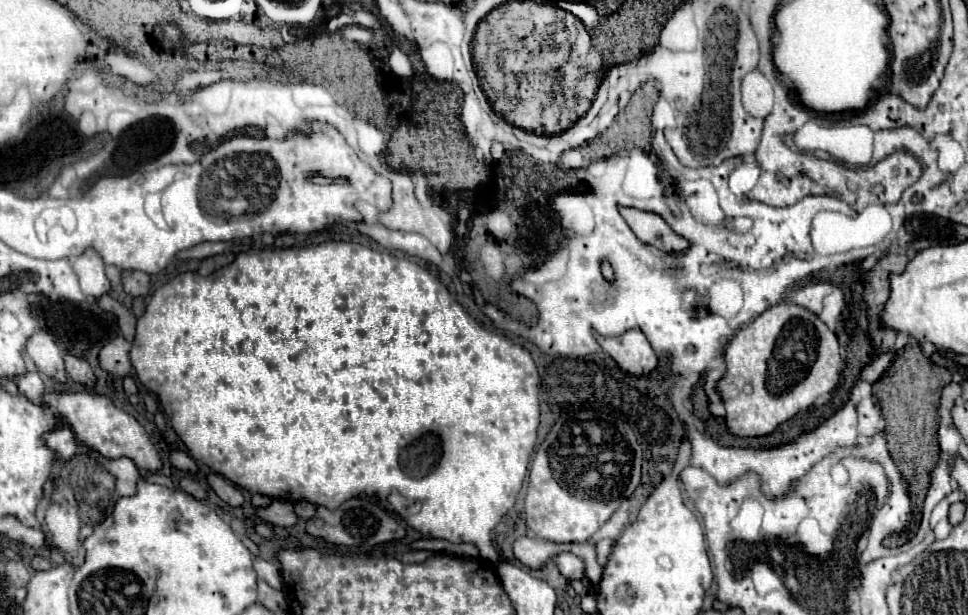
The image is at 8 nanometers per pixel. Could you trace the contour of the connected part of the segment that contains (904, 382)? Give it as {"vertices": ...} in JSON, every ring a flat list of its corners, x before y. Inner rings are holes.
{"vertices":[[907,344,901,352,897,352,895,362,885,372,885,376,873,384,873,396,881,406,881,414,887,422,887,448,897,464,901,478,907,484,907,492,911,498,915,520,921,516,923,500,929,488,931,470,939,458,939,442,937,442,937,428,939,428,939,396,945,384,951,382,951,372,945,368,935,366,921,354,917,344]]}

